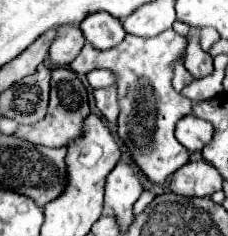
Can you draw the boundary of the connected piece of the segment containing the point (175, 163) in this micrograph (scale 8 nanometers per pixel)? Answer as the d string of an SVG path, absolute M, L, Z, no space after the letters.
M173 29L159 33L157 37L137 37L127 33L125 39L109 49L97 51L87 43L79 57L69 65L75 73L89 73L93 69L105 67L113 71L117 79L117 99L119 99L119 119L117 135L127 145L131 159L137 163L141 173L153 183L163 185L177 169L189 161L189 151L175 139L175 125L181 117L191 113L191 101L179 95L171 87L171 63L185 53L187 39L177 35Z

